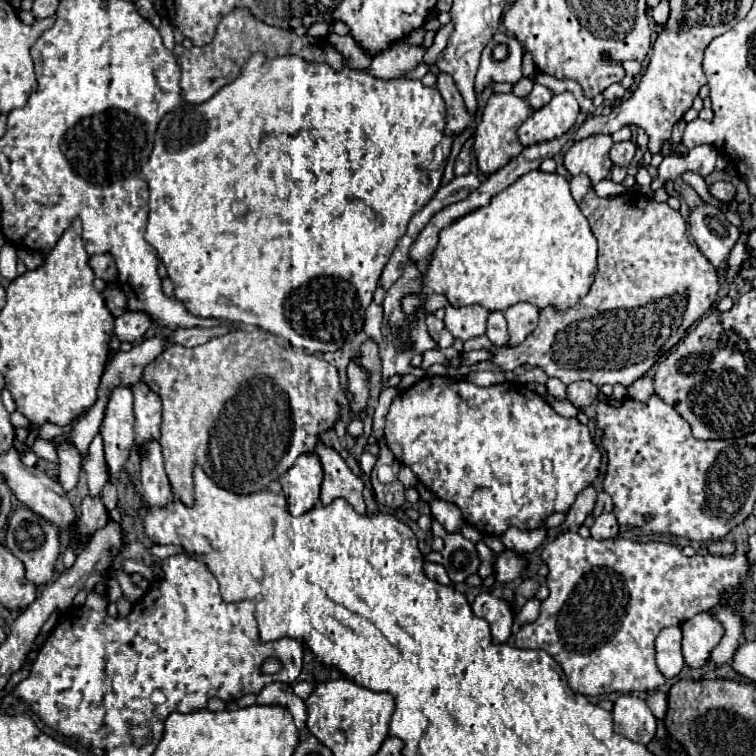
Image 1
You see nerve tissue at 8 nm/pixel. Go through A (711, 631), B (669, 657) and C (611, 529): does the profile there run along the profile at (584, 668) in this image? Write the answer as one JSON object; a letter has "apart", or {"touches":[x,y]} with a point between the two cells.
{"A":{"touches":[693,616]},"B":{"touches":[654,650]},"C":{"touches":[603,539]}}

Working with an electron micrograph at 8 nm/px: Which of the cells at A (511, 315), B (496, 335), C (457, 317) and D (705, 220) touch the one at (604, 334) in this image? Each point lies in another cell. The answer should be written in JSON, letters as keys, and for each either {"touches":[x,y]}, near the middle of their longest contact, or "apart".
{"A":{"touches":[528,333]},"B":{"touches":[493,342]},"C":{"touches":[474,337]},"D":{"touches":[700,250]}}

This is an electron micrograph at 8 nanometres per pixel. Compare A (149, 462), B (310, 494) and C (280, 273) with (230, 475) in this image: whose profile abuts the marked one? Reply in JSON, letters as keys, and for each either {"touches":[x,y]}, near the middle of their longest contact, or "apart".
{"A":{"touches":[164,469]},"B":{"touches":[295,462]},"C":{"touches":[280,338]}}

